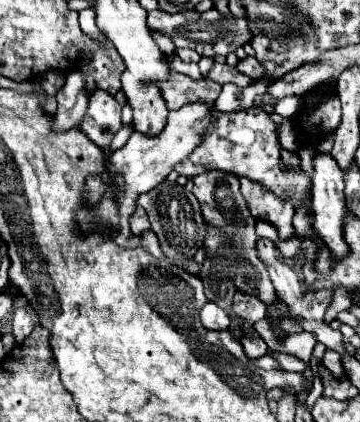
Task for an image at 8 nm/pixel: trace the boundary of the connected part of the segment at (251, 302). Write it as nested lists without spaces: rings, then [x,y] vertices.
[[[236,294],[232,306],[234,306],[236,316],[240,316],[242,320],[248,320],[252,324],[256,320],[264,318],[264,312],[266,312],[266,306],[256,296],[248,296],[248,294]]]

